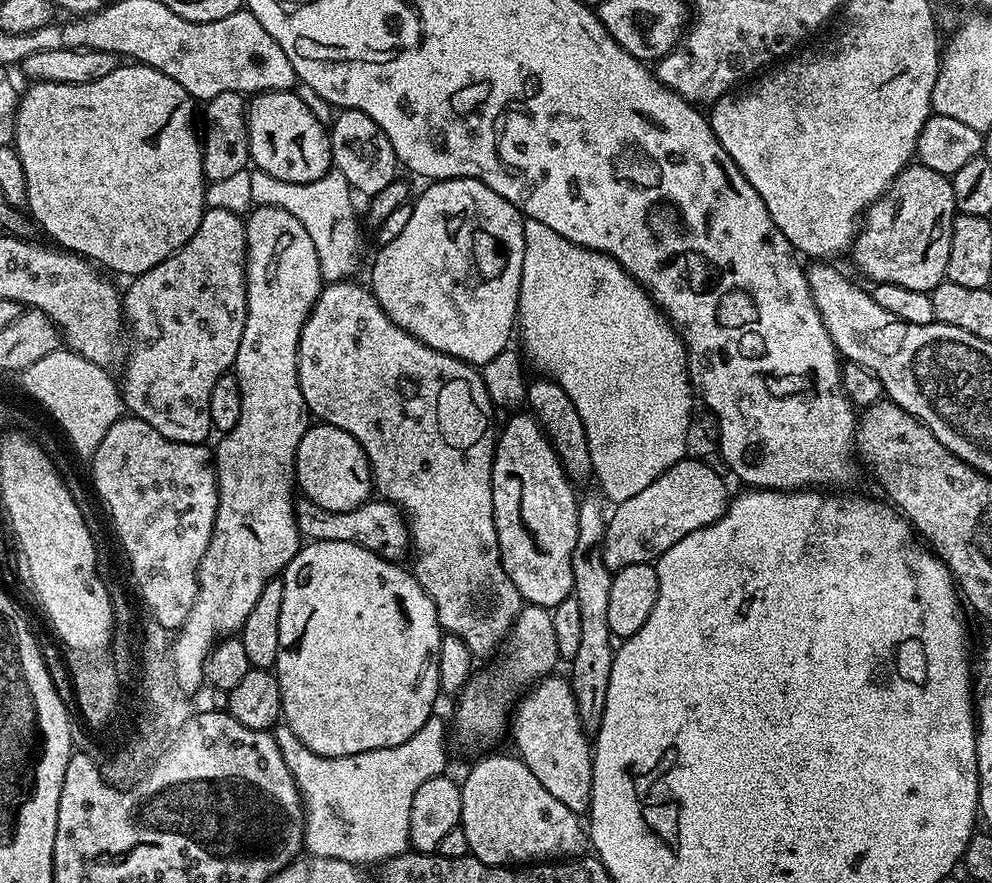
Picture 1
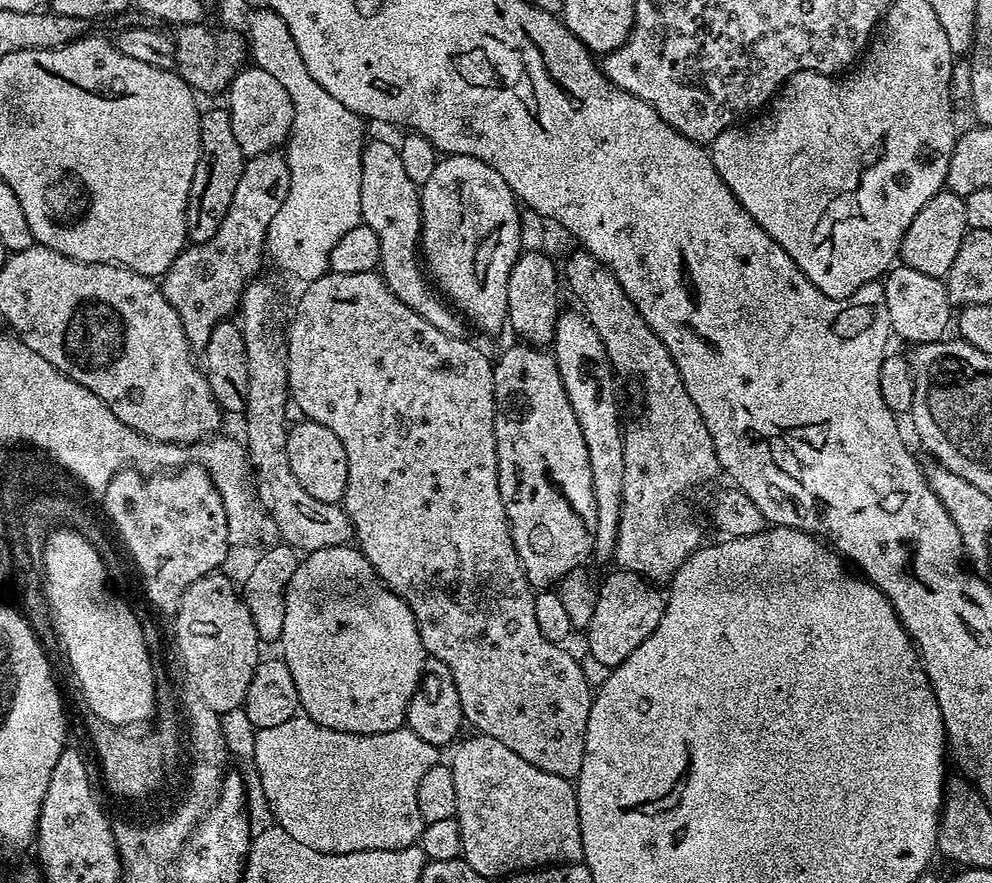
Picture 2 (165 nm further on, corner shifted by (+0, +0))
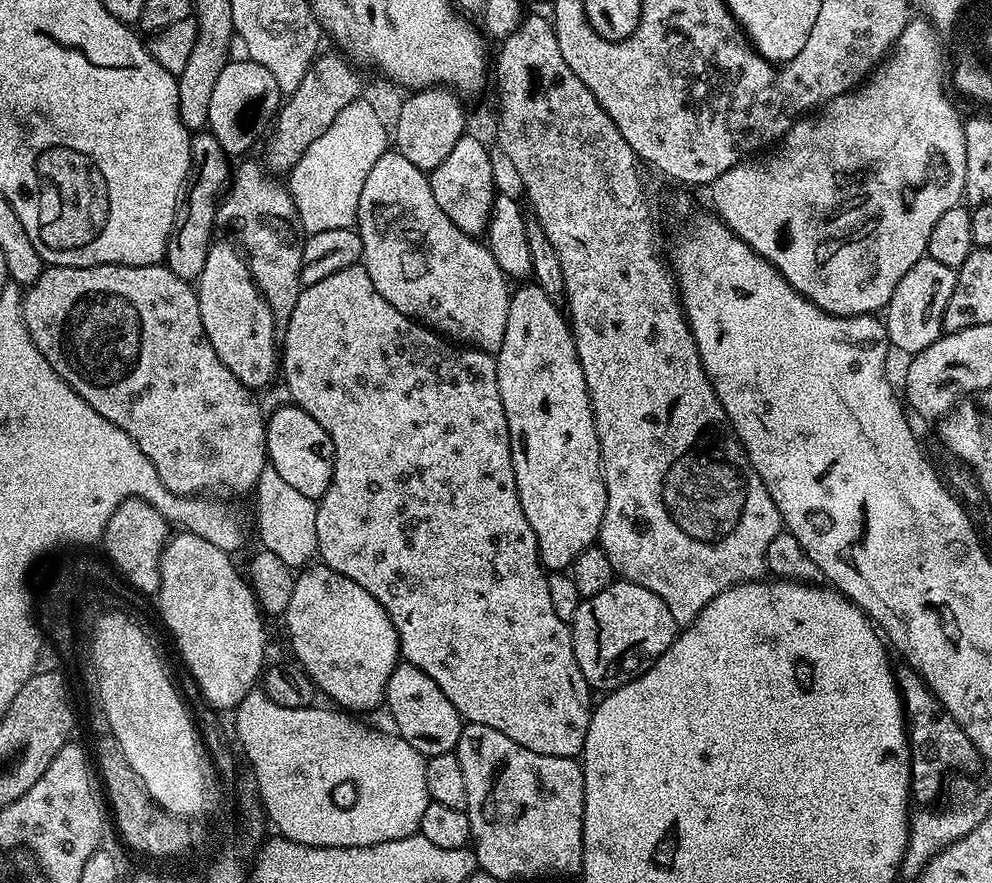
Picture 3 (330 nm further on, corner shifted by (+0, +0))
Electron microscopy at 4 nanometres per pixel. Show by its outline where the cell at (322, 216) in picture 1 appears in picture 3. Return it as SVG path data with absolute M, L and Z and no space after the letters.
M367 98L355 100L318 138L318 142L310 142L306 154L290 170L290 175L286 180L286 187L294 198L294 206L300 215L300 221L305 233L311 234L318 230L338 230L339 228L351 228L356 223L356 211L358 210L358 198L362 198L362 186L366 186L366 174L382 158L382 154L389 151L390 132L384 129L384 124L380 121L380 116L376 113L376 108Z

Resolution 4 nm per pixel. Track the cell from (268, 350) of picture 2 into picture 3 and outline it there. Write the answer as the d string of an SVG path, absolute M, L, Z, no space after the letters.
M252 158L241 159L237 163L241 163L237 168L235 165L230 176L230 187L216 210L216 223L221 229L229 228L233 232L231 235L238 241L239 247L248 261L248 269L252 272L258 290L266 298L277 325L284 326L287 325L290 314L294 314L294 306L298 306L302 287L300 283L302 250L304 249L306 233L300 221L298 210L294 206L294 198L291 192L281 181L280 184L276 181L279 179L269 169L265 168L259 159L248 159Z

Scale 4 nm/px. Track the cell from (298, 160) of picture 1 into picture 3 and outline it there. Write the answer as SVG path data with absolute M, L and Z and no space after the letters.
M247 58L229 59L222 74L218 74L218 82L214 82L207 131L218 138L218 146L222 146L230 158L243 157L251 153L248 151L255 146L256 139L265 135L281 103L282 94L278 90L278 82L274 82L274 74L270 74L266 66Z

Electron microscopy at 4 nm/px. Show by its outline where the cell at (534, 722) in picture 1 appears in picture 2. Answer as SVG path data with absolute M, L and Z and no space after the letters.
M329 270L322 278L310 282L303 289L296 313L286 327L288 346L288 390L290 400L304 411L307 419L334 430L342 450L346 450L346 494L342 501L344 513L352 522L355 543L360 553L370 562L376 575L392 591L400 595L410 606L416 619L418 634L422 638L425 653L431 659L446 662L454 682L458 686L458 698L462 702L465 721L473 724L477 733L498 738L502 746L510 746L514 754L526 758L530 766L558 774L575 781L582 770L586 726L590 718L590 706L594 695L593 685L588 685L584 668L567 652L564 644L556 644L538 626L538 614L534 614L536 592L520 565L518 550L514 550L514 538L498 490L498 454L496 453L496 399L494 398L493 361L480 348L475 348L468 338L442 334L438 326L430 326L426 318L414 314L386 286L383 276L376 272L366 274L338 274Z

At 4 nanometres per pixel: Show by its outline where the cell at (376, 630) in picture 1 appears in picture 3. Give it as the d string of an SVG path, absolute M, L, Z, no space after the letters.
M323 566L312 567L305 567L296 576L294 598L290 598L288 611L282 617L283 623L288 623L288 640L296 655L293 656L295 663L303 668L323 695L325 692L333 700L333 705L352 714L381 707L390 674L401 659L400 643L390 618L384 607L376 601L374 594L362 590L358 582L350 582L350 578Z

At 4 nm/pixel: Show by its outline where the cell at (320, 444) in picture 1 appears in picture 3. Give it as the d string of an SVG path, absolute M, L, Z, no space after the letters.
M295 406L280 408L269 415L266 420L266 446L268 461L278 470L280 477L289 486L294 486L299 493L312 501L319 501L330 486L330 478L334 474L334 442L330 442L330 434L306 414L306 410Z

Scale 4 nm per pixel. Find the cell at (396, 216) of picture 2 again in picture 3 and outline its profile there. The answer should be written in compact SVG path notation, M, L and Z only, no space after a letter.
M395 150L384 152L382 158L378 158L378 162L374 162L370 174L366 174L366 186L362 186L362 198L358 198L355 227L362 238L362 250L364 251L362 263L366 274L370 274L370 282L374 282L374 290L378 290L378 294L382 294L382 298L386 298L386 302L390 302L390 306L394 306L394 310L443 334L449 341L459 342L469 348L478 348L482 352L495 354L500 351L502 338L506 338L506 314L510 295L509 277L505 276L503 270L498 266L498 262L494 262L494 254L488 249L487 243L481 242L475 236L467 236L462 229L454 226L454 222L450 222L450 218L446 218L442 206L438 206L438 202L434 198L429 173L418 170L418 166L414 166L414 162L409 162L407 158L402 158L400 152Z

